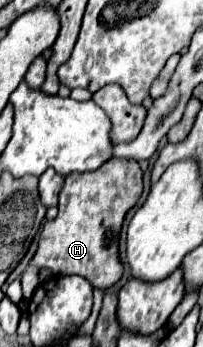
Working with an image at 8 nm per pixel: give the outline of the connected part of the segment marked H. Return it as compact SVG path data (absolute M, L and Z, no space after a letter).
M111 158L93 172L73 173L65 178L59 194L59 214L55 220L45 222L39 234L37 254L23 274L23 298L29 300L37 286L37 270L47 268L53 274L79 274L85 276L95 288L113 286L123 266L119 262L119 230L125 214L137 204L143 192L143 172L137 160Z

